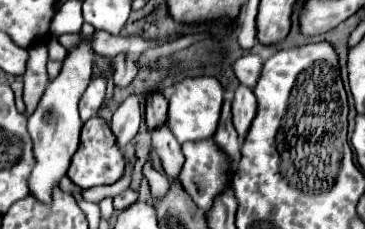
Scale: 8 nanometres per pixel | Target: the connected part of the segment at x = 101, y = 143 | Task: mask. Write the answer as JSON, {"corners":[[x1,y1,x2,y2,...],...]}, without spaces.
{"corners":[[98,115,88,119,82,127,82,137,80,137,76,157,72,159,72,165,68,169,70,181,82,189,90,189,96,185,110,185,118,181,122,173,124,173,124,157,116,145,116,139,112,137,112,131,108,129,108,123]]}

